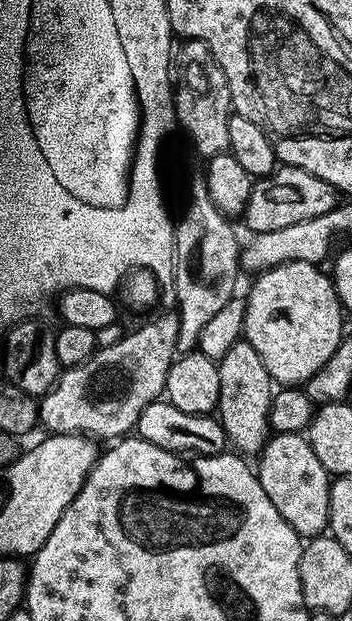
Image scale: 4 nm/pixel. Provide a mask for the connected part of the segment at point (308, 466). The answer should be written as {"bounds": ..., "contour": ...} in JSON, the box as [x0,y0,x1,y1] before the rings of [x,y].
{"bounds":[256,434,332,541],"contour":[[[271,434],[256,462],[256,474],[264,493],[268,493],[268,501],[276,505],[276,513],[292,525],[299,537],[309,541],[329,528],[328,497],[332,476],[320,465],[316,453],[312,453],[312,445],[305,434]]]}

